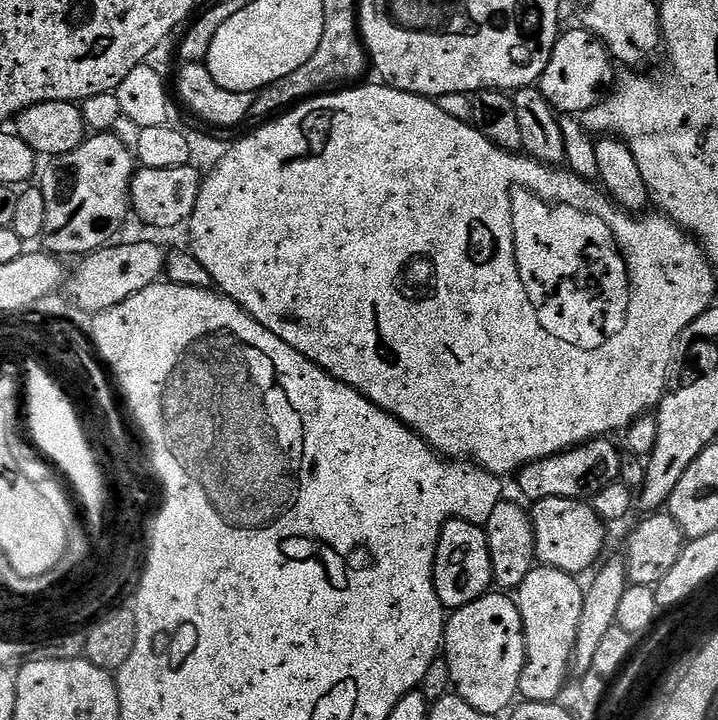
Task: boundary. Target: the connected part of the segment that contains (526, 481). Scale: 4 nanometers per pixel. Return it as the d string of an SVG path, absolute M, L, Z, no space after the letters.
M608 438L589 440L586 444L577 444L566 452L549 456L534 464L528 464L518 473L520 492L528 500L579 500L591 498L608 484L617 483L620 477L620 452Z

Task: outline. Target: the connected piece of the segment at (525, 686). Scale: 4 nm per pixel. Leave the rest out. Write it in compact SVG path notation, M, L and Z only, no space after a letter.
M533 567L530 574L515 589L514 599L520 607L522 626L524 627L524 650L526 663L520 679L519 695L530 704L551 704L559 701L560 691L568 680L568 668L573 667L572 651L578 638L578 622L582 622L582 606L584 605L584 588L571 572L563 572L557 568Z

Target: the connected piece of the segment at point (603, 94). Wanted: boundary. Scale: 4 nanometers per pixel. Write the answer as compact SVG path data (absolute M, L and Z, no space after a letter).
M573 26L569 32L568 29L561 31L538 87L546 102L550 102L557 113L583 114L598 107L613 91L615 70L612 55L604 49L603 44L584 28Z

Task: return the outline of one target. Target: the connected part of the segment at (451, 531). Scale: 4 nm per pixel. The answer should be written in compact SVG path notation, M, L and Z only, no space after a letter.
M449 520L436 547L436 565L432 577L445 609L461 608L485 595L494 584L487 531L479 524L471 524L469 520Z

